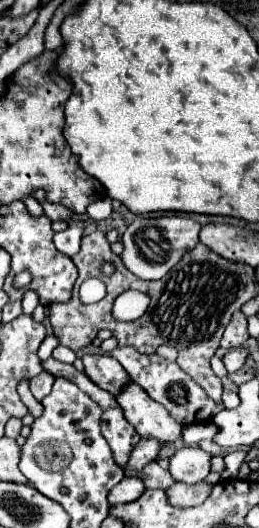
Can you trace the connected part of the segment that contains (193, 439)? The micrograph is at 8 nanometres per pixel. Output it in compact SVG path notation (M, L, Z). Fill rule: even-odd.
M211 421L205 423L195 423L183 429L183 443L185 445L197 445L203 439L209 439L215 435L215 425Z

